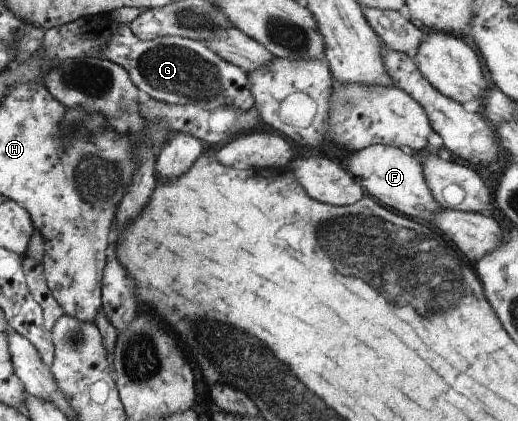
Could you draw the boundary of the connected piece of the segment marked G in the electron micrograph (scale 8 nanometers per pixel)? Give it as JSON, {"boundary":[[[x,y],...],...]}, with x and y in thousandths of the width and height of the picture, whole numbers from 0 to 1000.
{"boundary":[[[236,57],[193,121],[195,135],[239,159],[266,214],[324,247],[382,247],[411,266],[425,254],[456,254],[481,264],[492,254],[483,181],[402,116],[394,100],[346,86],[263,88],[249,57]]]}

